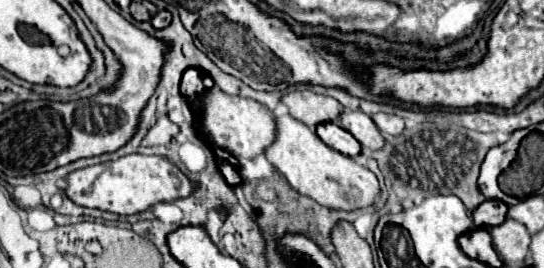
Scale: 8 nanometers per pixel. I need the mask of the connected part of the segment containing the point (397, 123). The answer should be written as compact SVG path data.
M375 113L371 119L373 119L375 125L379 127L379 131L385 133L385 135L399 135L399 133L403 133L403 129L405 129L405 121L403 121L401 117L397 117L397 115Z

